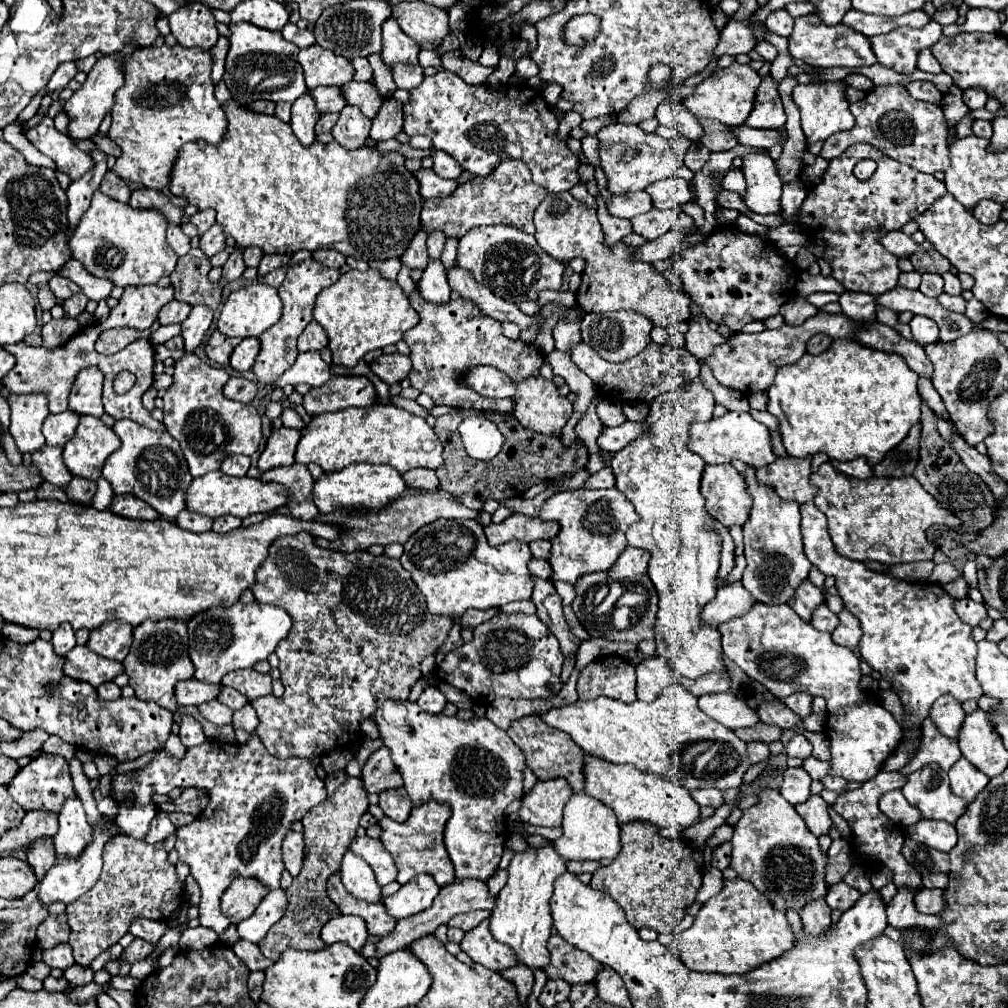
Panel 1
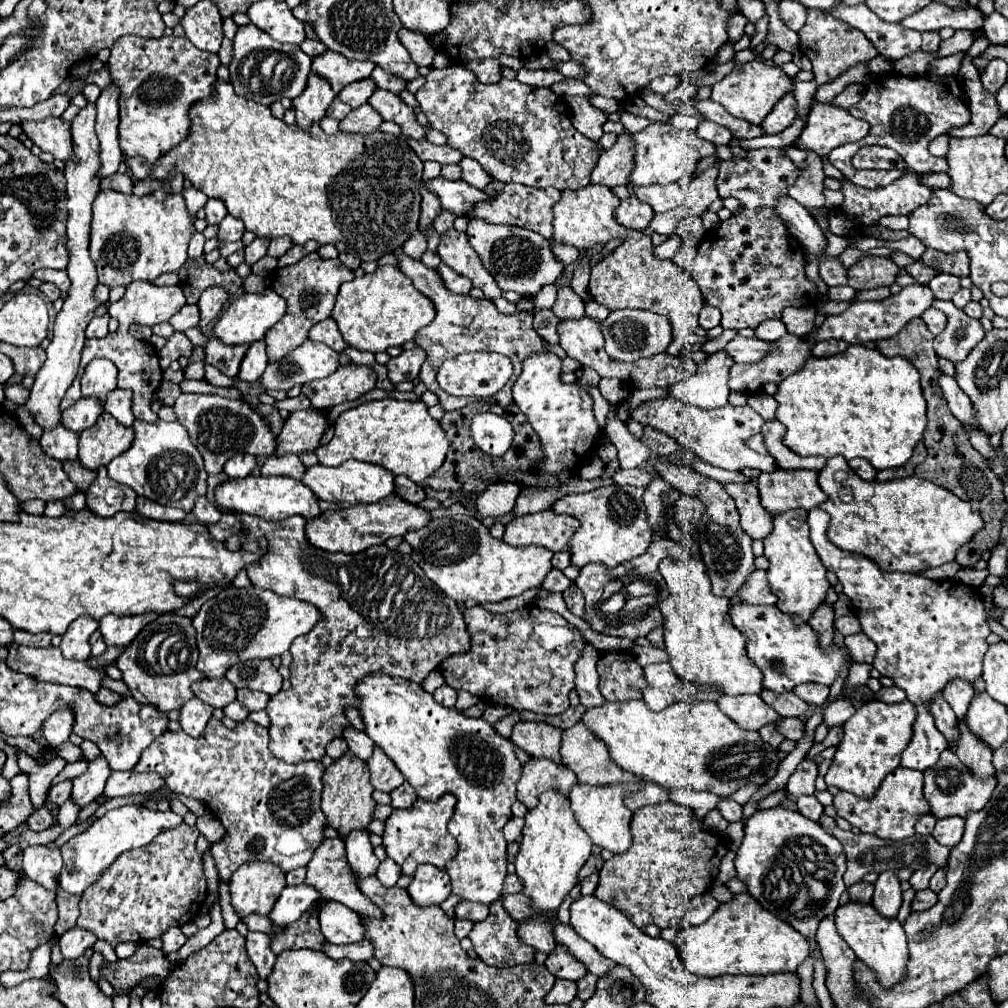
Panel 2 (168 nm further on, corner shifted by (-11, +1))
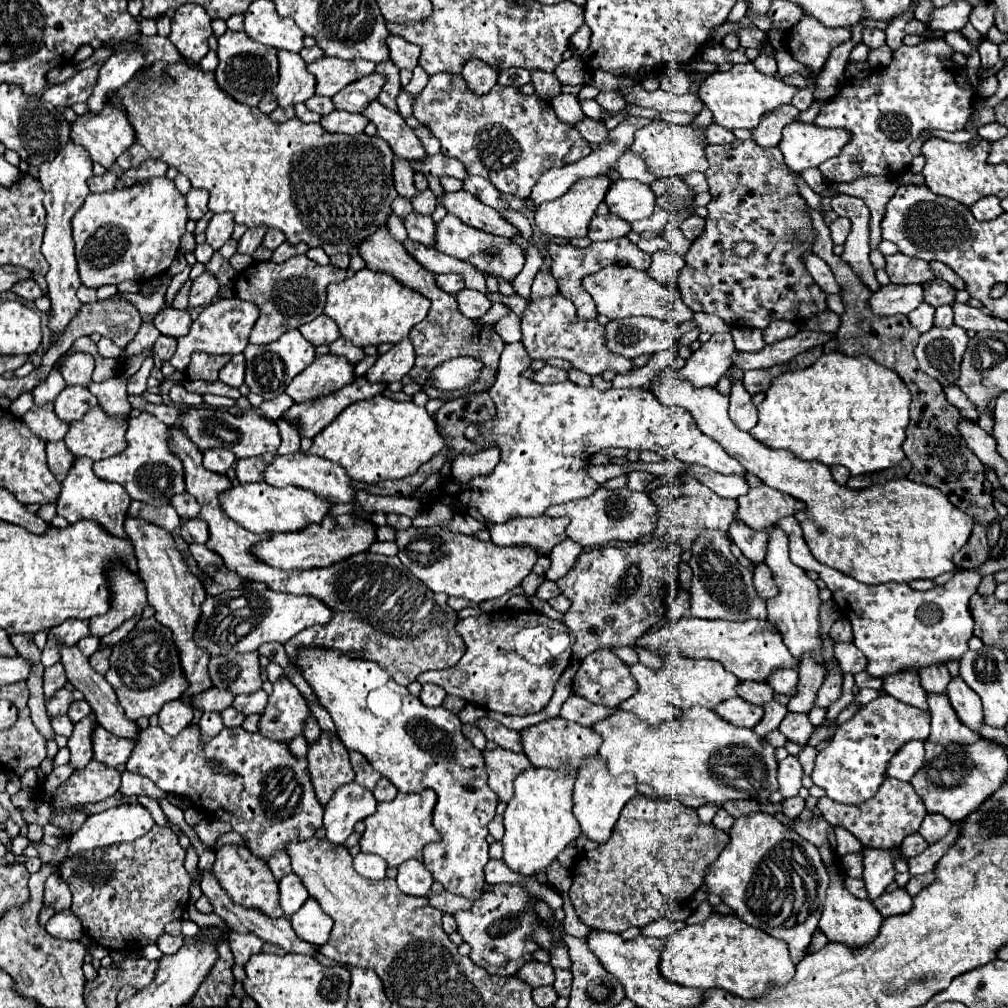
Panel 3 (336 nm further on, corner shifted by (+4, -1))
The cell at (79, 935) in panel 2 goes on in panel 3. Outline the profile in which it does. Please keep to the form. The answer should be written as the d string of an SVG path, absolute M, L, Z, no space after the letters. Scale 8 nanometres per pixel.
M60 911L56 913L48 925L46 931L56 937L56 939L80 939L84 935L82 925L78 921L78 917L72 915L72 911Z

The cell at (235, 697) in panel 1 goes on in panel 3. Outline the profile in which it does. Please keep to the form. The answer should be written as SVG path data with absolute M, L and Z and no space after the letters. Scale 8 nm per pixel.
M256 691L250 695L236 695L232 707L244 715L252 715L252 713L262 713L266 707L268 695L264 691Z

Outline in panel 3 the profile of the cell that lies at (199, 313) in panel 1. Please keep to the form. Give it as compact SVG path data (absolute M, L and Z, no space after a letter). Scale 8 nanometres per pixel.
M202 273L198 279L194 279L192 289L190 289L190 299L188 299L188 309L200 307L200 305L210 305L212 299L216 297L220 285L214 275Z

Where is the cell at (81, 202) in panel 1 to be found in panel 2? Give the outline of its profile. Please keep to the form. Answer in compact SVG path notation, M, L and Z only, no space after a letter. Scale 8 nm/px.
M113 81L107 89L101 91L95 107L97 107L97 137L101 141L101 177L113 175L121 163L119 153L119 85Z

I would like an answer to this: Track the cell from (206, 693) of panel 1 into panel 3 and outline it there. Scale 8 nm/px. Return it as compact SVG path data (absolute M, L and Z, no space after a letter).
M210 687L210 689L202 691L200 695L192 697L194 709L200 709L200 711L222 711L228 705L232 705L232 701L234 701L232 693L216 689L216 687Z

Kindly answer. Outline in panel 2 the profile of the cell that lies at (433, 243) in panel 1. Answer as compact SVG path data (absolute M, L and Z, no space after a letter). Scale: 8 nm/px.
M441 209L439 211L439 215L435 217L435 221L433 221L433 227L435 227L435 231L439 231L439 235L443 235L447 229L451 229L453 227L453 221L455 221L455 213L451 213L451 211L447 211L447 209Z

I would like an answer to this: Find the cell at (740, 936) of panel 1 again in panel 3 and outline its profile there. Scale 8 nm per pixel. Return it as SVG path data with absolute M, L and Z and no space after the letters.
M712 913L706 921L686 925L676 931L662 953L662 975L678 985L686 987L720 987L738 997L760 997L768 983L782 985L792 979L794 963L786 943L772 939L766 931L752 927L736 915Z

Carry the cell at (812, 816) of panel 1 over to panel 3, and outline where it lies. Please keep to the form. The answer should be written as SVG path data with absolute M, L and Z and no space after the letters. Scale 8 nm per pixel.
M800 795L782 801L782 813L788 815L788 817L792 817L792 819L796 819L802 813L802 809L804 809L804 799Z

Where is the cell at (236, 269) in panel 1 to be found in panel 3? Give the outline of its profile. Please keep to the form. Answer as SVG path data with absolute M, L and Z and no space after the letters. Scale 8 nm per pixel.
M254 227L254 229L248 229L242 239L238 241L238 253L244 253L244 255L252 255L256 251L256 247L262 243L262 237L266 233L266 227Z

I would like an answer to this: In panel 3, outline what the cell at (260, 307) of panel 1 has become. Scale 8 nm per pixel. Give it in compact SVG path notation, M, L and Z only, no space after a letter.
M230 297L230 299L220 299L216 303L210 303L200 315L198 319L192 323L190 333L178 339L178 349L174 353L174 357L170 359L172 367L180 373L184 373L184 367L188 367L192 353L196 351L204 351L210 355L224 355L224 353L242 353L244 347L248 345L248 337L250 331L256 323L256 319L260 317L260 311L254 303L248 301L240 301L238 297Z

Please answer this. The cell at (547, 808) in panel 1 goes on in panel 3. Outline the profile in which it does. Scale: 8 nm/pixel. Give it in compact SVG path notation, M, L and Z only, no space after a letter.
M506 749L484 751L486 769L488 769L488 785L500 797L500 801L510 801L514 795L514 779L520 771L532 767L530 759L524 753L512 753Z

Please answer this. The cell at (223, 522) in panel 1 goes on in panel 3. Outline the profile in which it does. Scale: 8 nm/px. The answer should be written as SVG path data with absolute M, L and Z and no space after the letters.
M190 519L182 525L182 533L186 543L206 543L208 541L208 525L202 519Z

